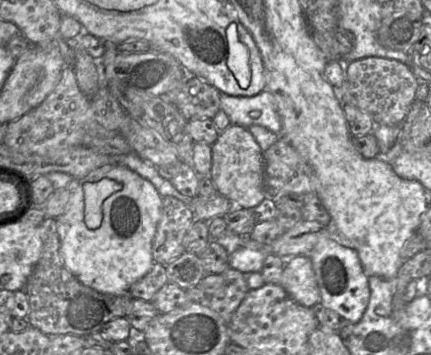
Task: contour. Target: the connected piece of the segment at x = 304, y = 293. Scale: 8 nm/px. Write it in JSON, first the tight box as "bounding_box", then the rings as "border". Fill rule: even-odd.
{"bounding_box":[279,256,320,308],"border":[[[296,256],[286,262],[279,285],[300,305],[313,308],[320,302],[320,290],[309,256]]]}

